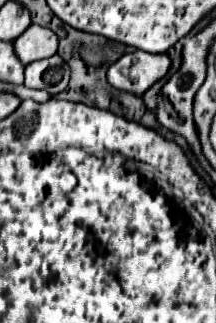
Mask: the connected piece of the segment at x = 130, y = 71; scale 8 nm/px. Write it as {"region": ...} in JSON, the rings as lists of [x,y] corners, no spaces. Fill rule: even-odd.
{"region":[[[135,50],[121,56],[115,64],[109,66],[107,82],[117,90],[141,96],[167,74],[169,64],[171,60],[165,54],[149,54],[143,50]]]}

